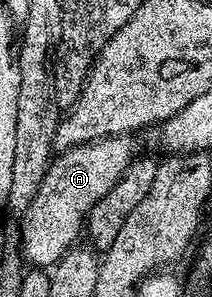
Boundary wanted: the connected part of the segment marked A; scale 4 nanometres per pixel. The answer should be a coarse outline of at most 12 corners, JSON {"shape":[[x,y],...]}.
{"shape":[[132,138],[69,146],[22,210],[19,249],[51,268],[134,161]]}

